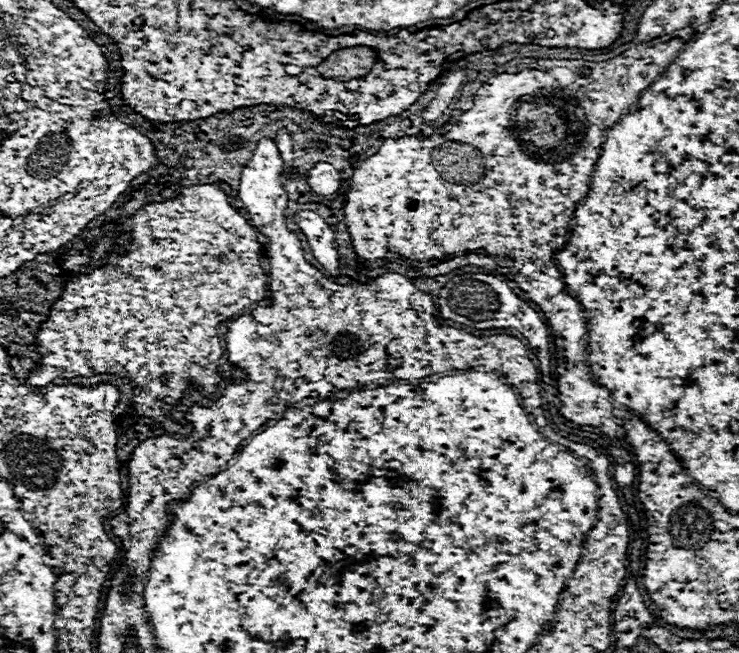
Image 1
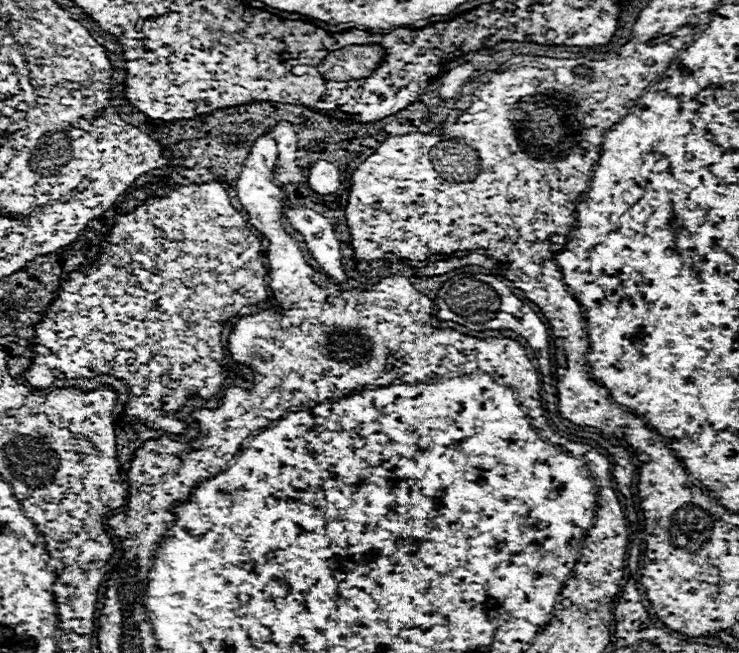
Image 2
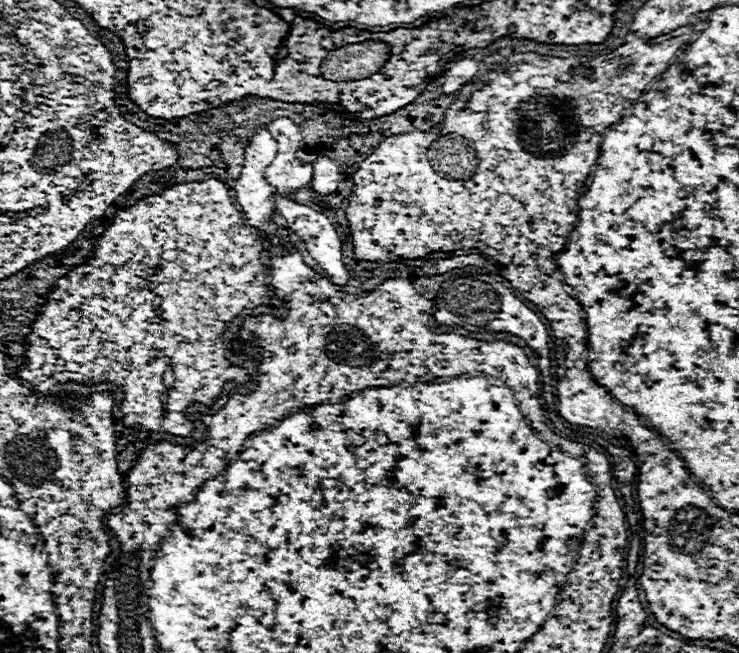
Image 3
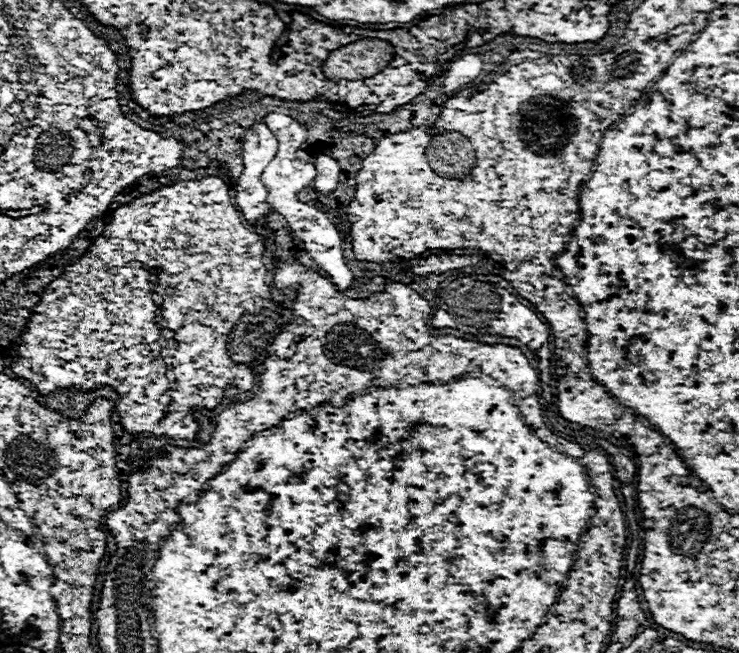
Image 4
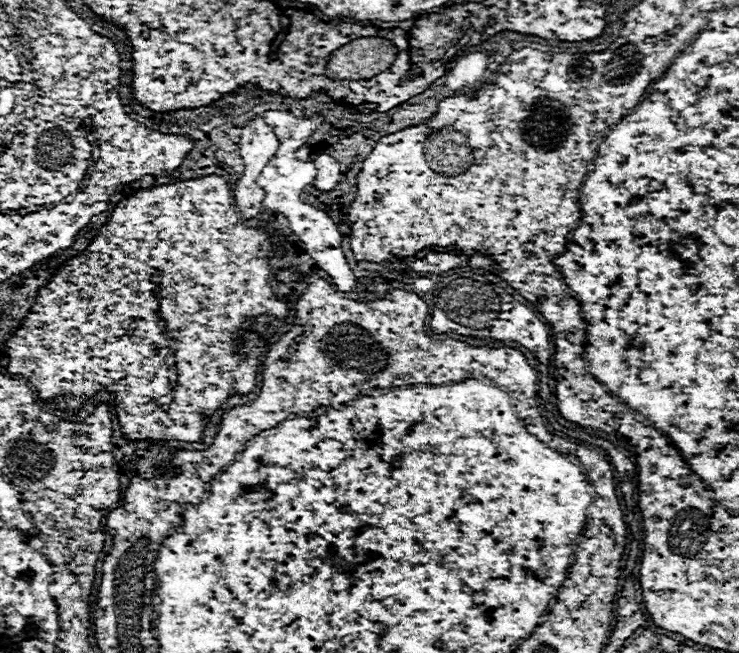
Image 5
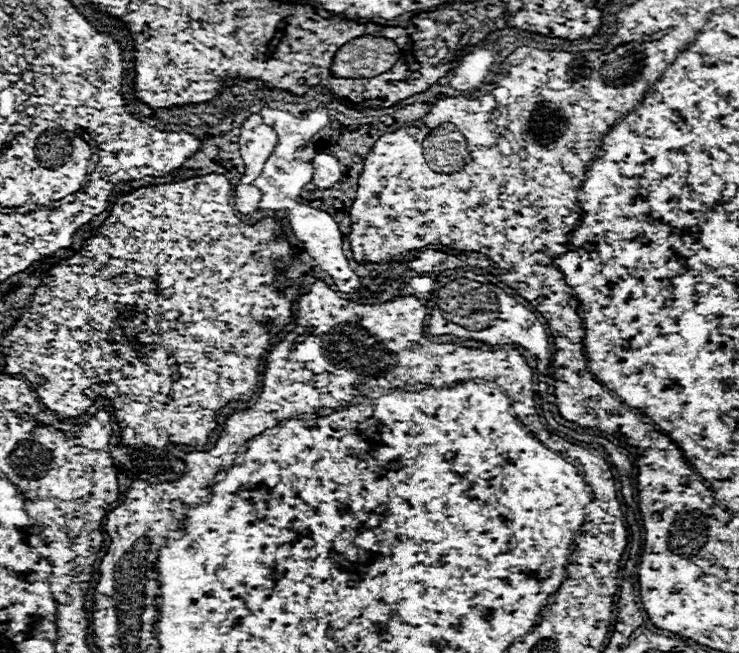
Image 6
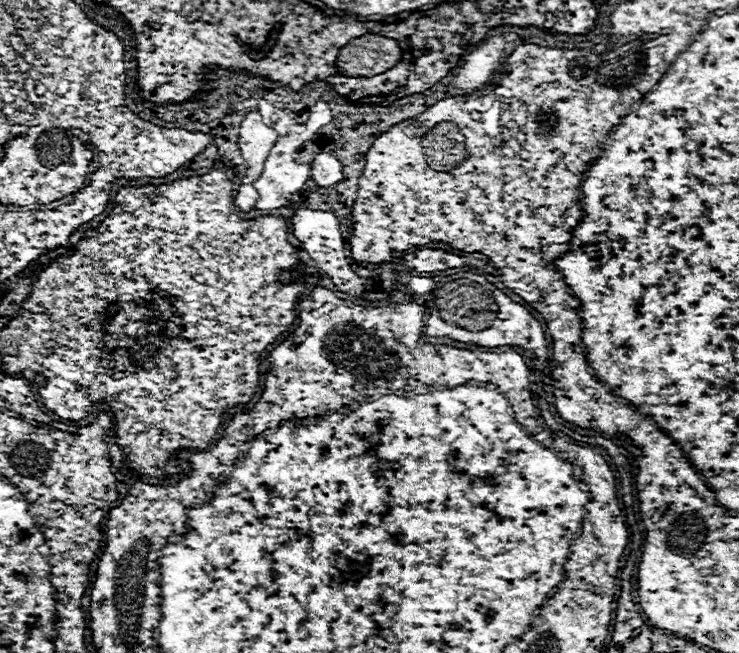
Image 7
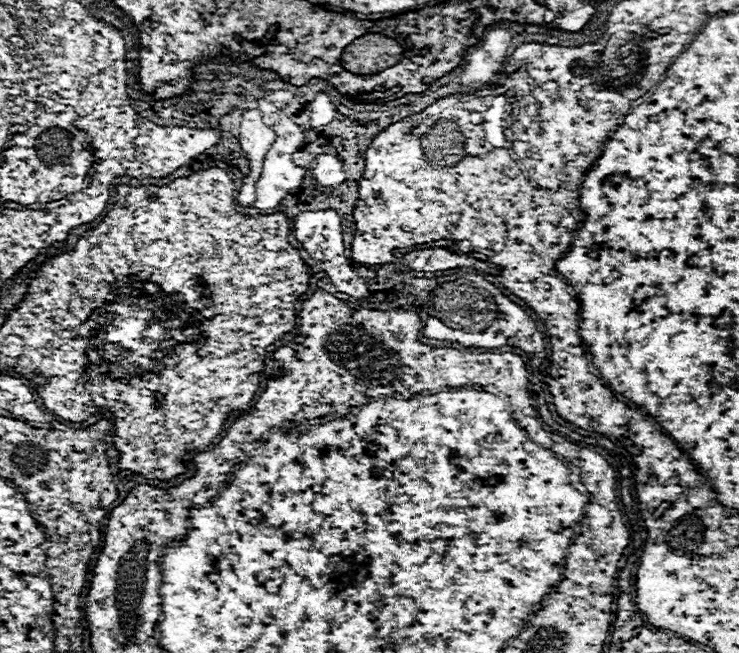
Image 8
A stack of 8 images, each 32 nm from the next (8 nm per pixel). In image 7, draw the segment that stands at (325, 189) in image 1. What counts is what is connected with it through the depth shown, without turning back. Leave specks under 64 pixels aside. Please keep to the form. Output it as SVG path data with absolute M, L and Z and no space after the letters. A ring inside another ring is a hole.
M318 154L312 162L312 180L322 188L336 186L344 180L342 162L330 154Z

